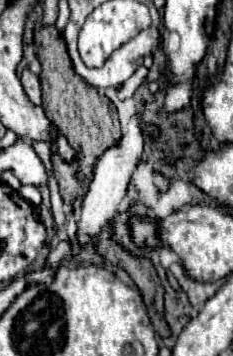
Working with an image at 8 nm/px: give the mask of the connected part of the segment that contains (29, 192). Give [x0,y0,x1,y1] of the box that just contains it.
[18,185,42,206]

